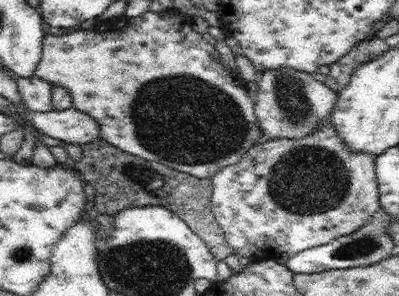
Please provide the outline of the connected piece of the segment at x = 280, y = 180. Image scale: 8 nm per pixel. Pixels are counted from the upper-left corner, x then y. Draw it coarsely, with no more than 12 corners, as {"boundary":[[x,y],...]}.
{"boundary":[[330,120],[212,176],[238,258],[324,246],[380,208]]}

